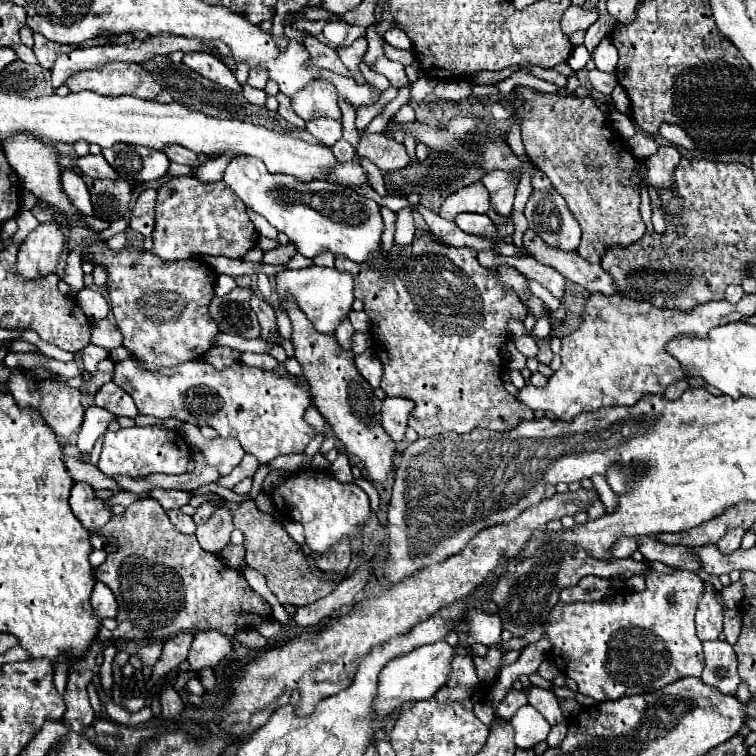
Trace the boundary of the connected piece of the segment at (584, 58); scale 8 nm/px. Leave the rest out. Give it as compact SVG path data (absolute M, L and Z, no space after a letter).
M579 45L579 47L573 49L573 53L571 53L571 57L569 57L567 63L571 65L573 71L579 71L579 69L585 67L585 63L587 63L589 59L591 59L591 55L589 55L587 47L585 47L585 45Z

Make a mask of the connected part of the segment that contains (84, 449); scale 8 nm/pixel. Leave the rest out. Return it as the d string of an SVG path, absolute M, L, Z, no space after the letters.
M91 405L87 411L85 411L85 421L83 421L83 427L77 435L77 441L75 445L79 447L81 453L91 453L95 441L107 431L107 425L109 421L113 421L115 415L97 407L97 405Z

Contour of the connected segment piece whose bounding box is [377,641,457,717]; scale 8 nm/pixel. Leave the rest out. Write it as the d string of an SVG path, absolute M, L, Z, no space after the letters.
M435 641L413 649L413 653L407 653L405 657L397 657L397 661L391 661L391 665L385 665L377 687L379 717L393 713L393 709L397 709L405 701L423 701L433 697L447 683L451 675L451 661L455 655L457 653L453 645L449 645L447 641Z

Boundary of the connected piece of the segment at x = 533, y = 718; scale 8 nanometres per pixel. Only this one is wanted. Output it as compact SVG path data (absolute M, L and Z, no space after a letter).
M531 705L521 707L511 719L509 719L511 727L515 729L515 745L519 749L531 749L537 743L545 741L551 725L545 721L545 717L533 709Z

